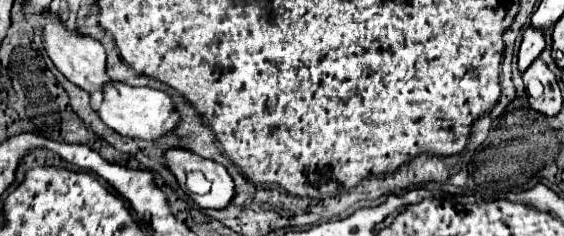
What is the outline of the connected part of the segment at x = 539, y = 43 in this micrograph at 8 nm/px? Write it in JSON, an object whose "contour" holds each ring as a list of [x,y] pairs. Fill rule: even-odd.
{"contour":[[[527,27],[525,33],[523,33],[523,41],[521,41],[521,47],[519,47],[519,69],[525,71],[531,61],[535,57],[539,57],[539,53],[543,51],[545,47],[545,39],[543,39],[543,33],[539,29],[533,29],[533,27]]]}

